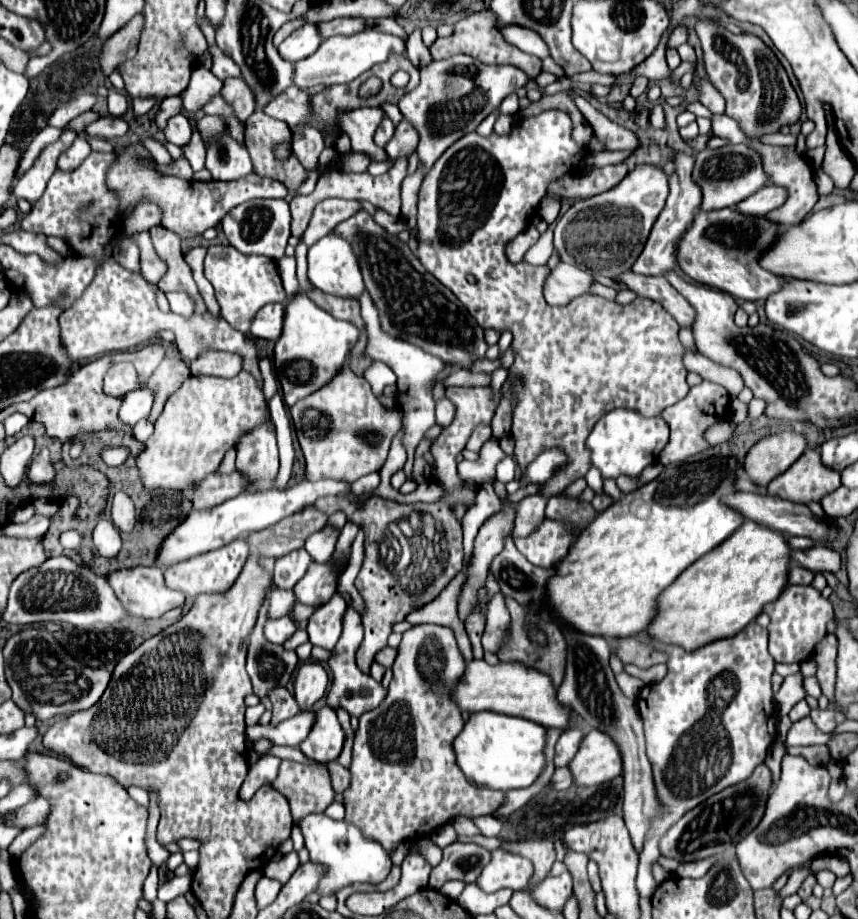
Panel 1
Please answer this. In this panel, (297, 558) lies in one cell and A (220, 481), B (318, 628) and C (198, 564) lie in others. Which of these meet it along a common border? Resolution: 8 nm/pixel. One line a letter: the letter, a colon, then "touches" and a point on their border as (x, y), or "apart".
A: apart
B: apart
C: apart

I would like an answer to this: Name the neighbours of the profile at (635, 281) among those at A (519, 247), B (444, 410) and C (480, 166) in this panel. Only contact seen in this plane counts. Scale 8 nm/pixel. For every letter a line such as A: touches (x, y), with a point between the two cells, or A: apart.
A: apart
B: apart
C: touches (662, 307)

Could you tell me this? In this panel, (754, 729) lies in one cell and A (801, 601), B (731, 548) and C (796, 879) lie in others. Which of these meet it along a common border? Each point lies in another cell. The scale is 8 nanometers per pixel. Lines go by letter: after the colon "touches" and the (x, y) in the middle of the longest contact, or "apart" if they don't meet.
A: touches (768, 646)
B: touches (703, 645)
C: apart

